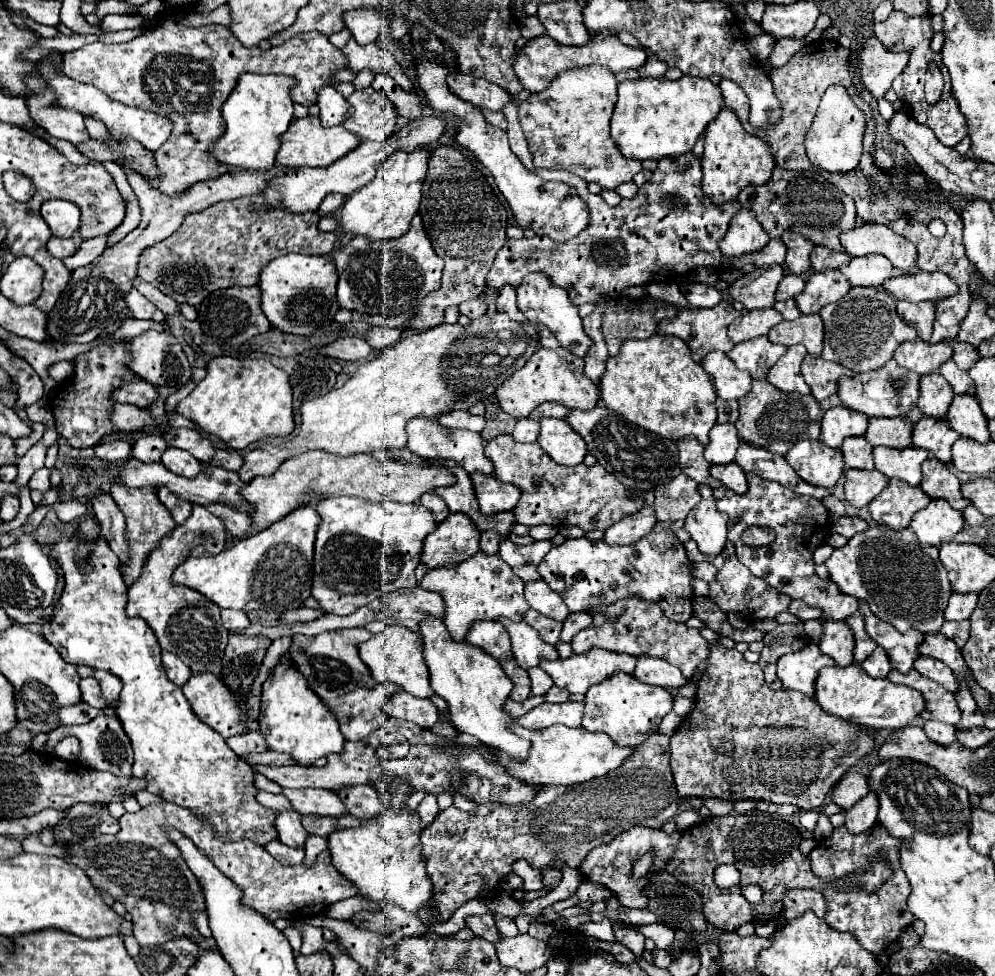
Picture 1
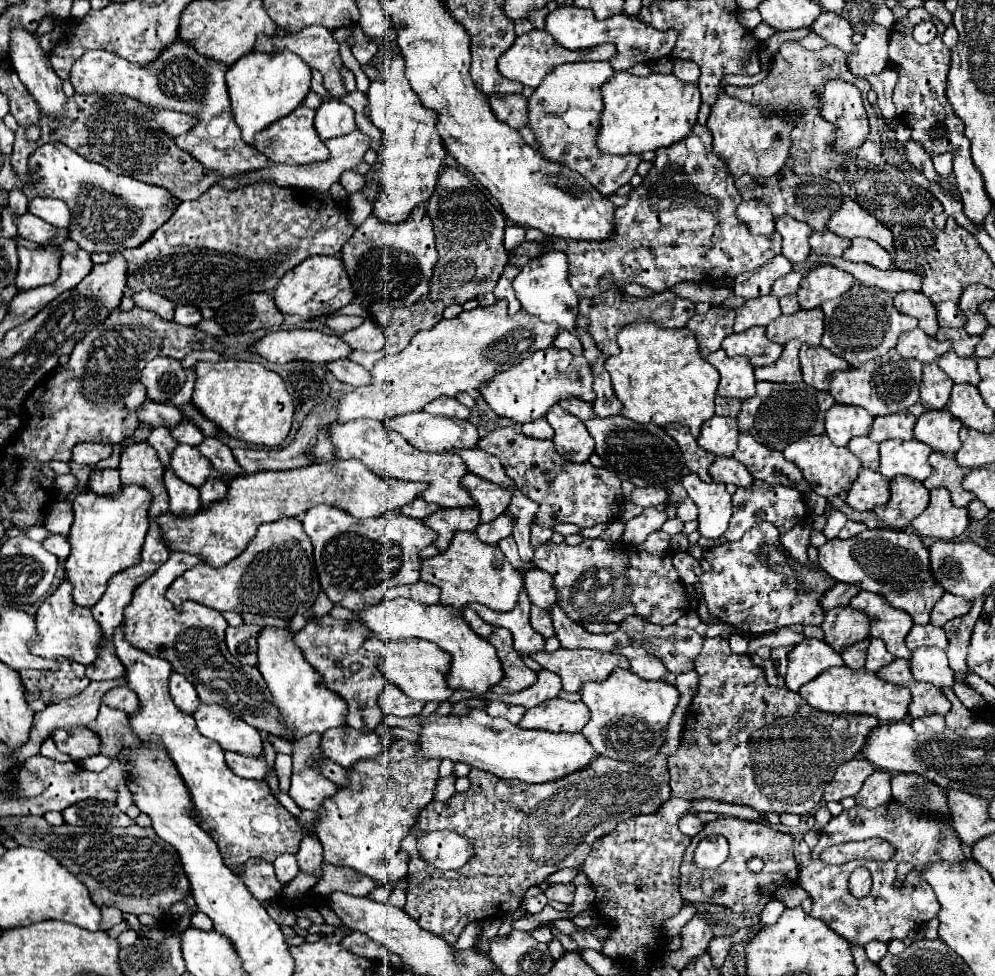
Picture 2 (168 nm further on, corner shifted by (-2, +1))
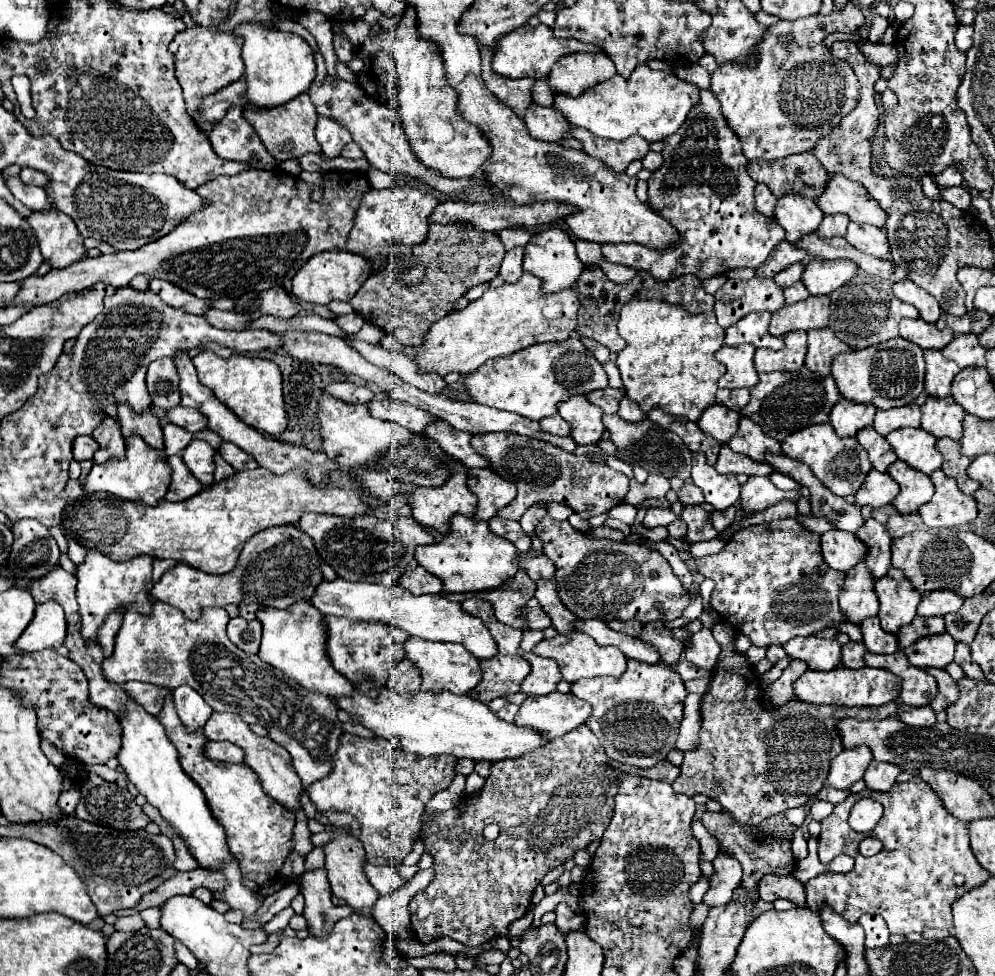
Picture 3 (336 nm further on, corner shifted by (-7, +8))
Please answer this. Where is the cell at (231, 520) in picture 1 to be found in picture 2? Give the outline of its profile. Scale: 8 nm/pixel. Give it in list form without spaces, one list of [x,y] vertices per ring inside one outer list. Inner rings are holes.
[[[213,471],[213,475],[199,487],[201,491],[201,505],[209,507],[215,501],[221,501],[227,497],[227,487],[223,485],[223,481],[217,479],[217,471]]]

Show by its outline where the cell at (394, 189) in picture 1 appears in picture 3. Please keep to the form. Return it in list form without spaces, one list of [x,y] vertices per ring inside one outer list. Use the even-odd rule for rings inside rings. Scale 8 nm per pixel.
[[[408,8],[394,30],[392,56],[400,80],[398,112],[418,160],[448,178],[470,178],[478,174],[492,154],[488,138],[480,132],[480,128],[456,112],[456,92],[444,84],[444,64],[440,60],[440,52],[436,52],[436,44],[428,44],[428,40],[420,40],[420,36],[416,36],[416,16],[412,16]]]

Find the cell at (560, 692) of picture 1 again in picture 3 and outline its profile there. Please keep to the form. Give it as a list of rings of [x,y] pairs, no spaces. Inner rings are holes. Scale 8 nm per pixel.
[[[522,652],[522,656],[530,662],[530,676],[522,680],[522,692],[530,696],[542,696],[556,690],[556,684],[562,680],[560,668],[552,658],[540,658],[532,652]]]

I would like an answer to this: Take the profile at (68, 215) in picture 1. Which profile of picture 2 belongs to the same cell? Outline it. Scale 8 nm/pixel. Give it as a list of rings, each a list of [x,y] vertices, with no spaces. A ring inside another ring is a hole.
[[[35,197],[29,201],[29,211],[37,215],[39,219],[59,227],[59,229],[69,229],[71,223],[71,211],[67,203],[59,199],[45,199],[45,197]]]

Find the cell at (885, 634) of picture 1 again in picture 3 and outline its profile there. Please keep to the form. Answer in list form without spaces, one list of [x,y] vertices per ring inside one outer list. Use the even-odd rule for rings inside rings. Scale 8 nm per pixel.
[[[890,568],[882,578],[876,580],[876,594],[880,600],[878,618],[886,632],[896,632],[900,626],[910,624],[916,616],[920,594],[900,568]]]

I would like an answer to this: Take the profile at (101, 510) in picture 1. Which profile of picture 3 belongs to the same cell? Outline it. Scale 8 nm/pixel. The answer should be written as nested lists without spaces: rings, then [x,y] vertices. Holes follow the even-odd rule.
[[[104,416],[104,424],[92,432],[94,440],[98,440],[100,448],[94,454],[94,462],[106,462],[112,456],[122,456],[124,454],[124,436],[120,432],[120,424],[112,416]]]

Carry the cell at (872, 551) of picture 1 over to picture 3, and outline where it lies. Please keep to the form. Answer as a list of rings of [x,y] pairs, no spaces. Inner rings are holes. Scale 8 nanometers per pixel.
[[[840,530],[824,532],[820,546],[822,546],[824,562],[830,568],[840,570],[840,572],[846,572],[852,566],[856,566],[862,560],[862,556],[868,552],[866,544],[860,542],[860,538],[856,538],[850,532],[840,532]]]

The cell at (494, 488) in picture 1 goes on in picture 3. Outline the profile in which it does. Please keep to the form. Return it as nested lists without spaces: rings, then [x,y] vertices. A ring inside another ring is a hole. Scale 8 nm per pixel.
[[[490,468],[468,470],[468,488],[478,498],[472,520],[490,520],[516,498],[516,484],[502,480]]]

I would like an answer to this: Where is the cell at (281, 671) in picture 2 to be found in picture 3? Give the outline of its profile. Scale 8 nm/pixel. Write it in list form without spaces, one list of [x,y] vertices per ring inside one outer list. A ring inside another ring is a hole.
[[[300,600],[300,604],[292,604],[292,608],[276,610],[276,608],[264,608],[256,612],[256,618],[262,622],[262,644],[258,656],[272,664],[274,668],[282,670],[284,676],[294,678],[304,688],[322,692],[330,698],[334,696],[350,696],[354,692],[352,682],[346,680],[336,668],[332,668],[332,662],[328,660],[326,652],[326,624],[324,616],[306,600]]]

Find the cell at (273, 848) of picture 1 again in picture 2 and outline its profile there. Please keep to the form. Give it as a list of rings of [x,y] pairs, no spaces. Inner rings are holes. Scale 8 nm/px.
[[[291,853],[279,855],[279,857],[273,861],[273,865],[275,865],[275,875],[277,875],[277,879],[279,879],[283,885],[287,885],[287,883],[299,873],[297,857],[291,855]]]

